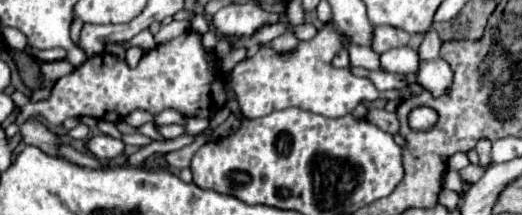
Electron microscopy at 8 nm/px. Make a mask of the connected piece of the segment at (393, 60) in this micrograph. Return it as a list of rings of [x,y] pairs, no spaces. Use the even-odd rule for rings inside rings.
[[[396,47],[380,55],[380,63],[388,73],[416,73],[418,71],[418,53],[410,47]]]

